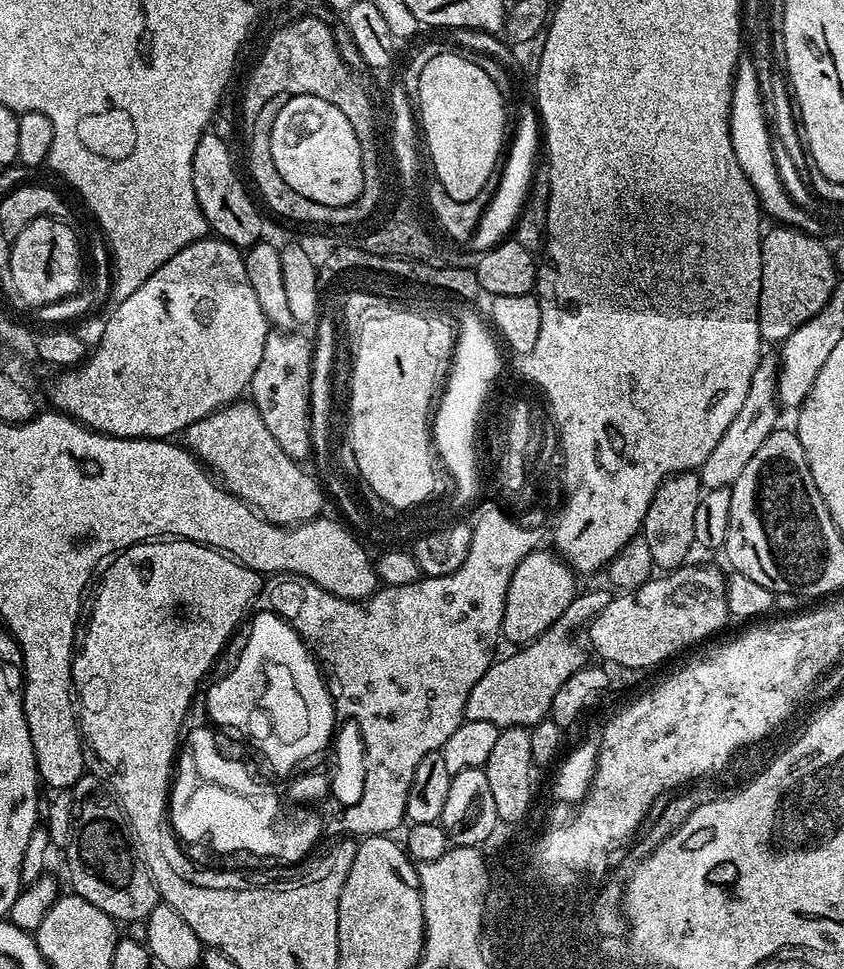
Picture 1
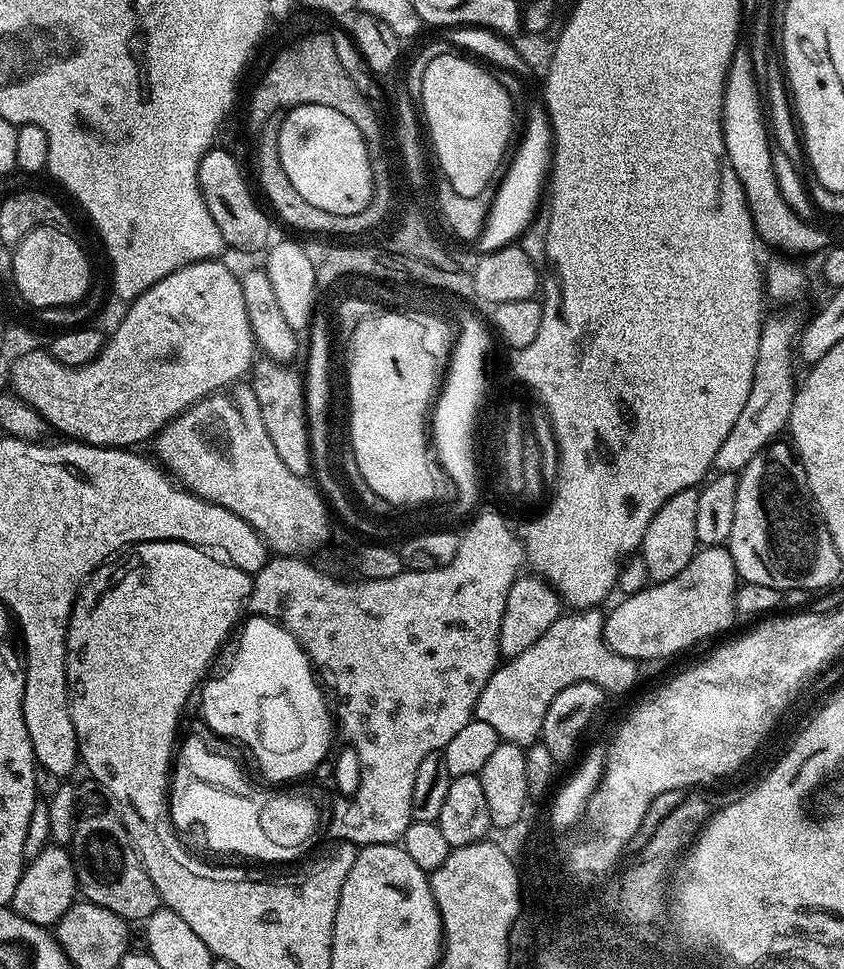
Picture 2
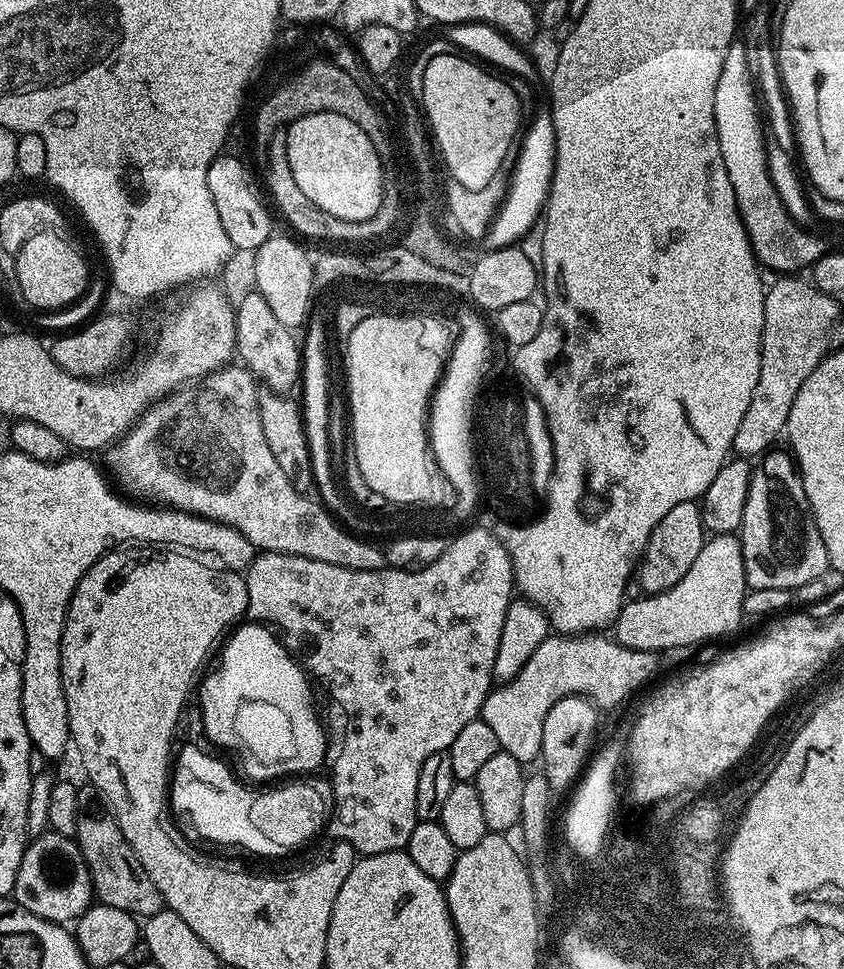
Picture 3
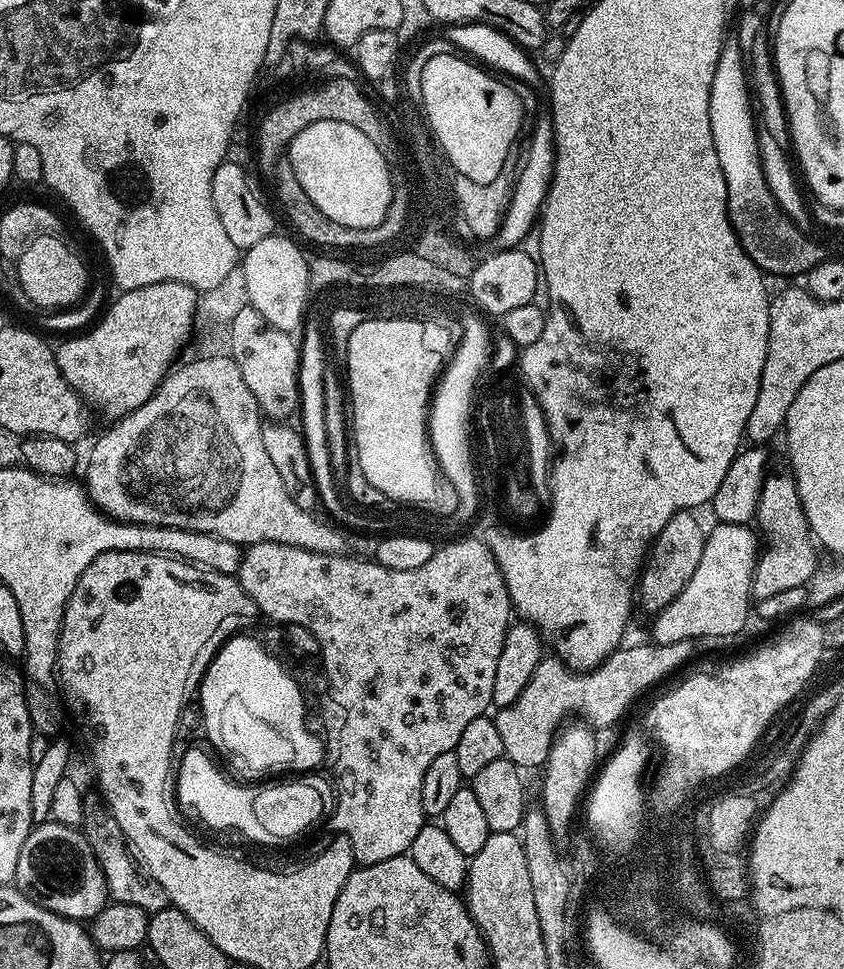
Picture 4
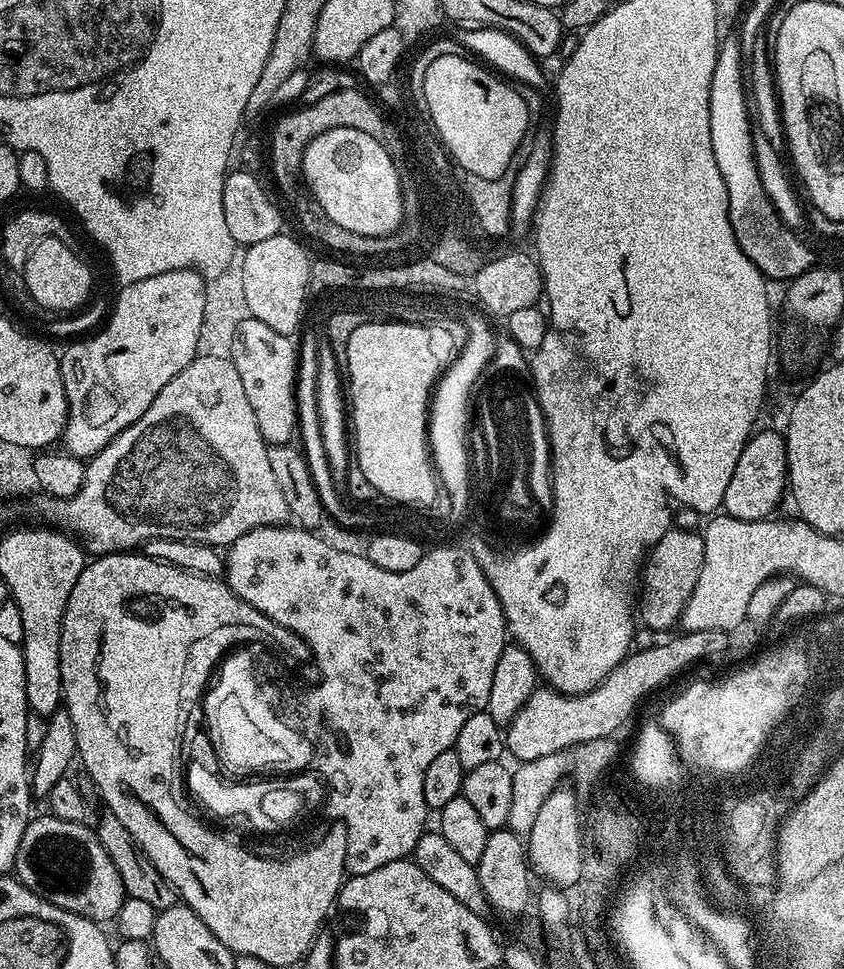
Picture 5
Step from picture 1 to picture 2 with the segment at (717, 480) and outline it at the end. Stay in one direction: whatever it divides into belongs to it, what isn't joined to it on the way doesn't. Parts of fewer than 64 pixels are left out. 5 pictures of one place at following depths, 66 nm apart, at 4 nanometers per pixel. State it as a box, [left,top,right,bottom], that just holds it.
[714,312,801,474]

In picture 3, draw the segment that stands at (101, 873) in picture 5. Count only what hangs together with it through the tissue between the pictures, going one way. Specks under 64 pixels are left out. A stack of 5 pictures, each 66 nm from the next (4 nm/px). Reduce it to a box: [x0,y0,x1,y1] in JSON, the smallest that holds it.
[12,830,94,924]

